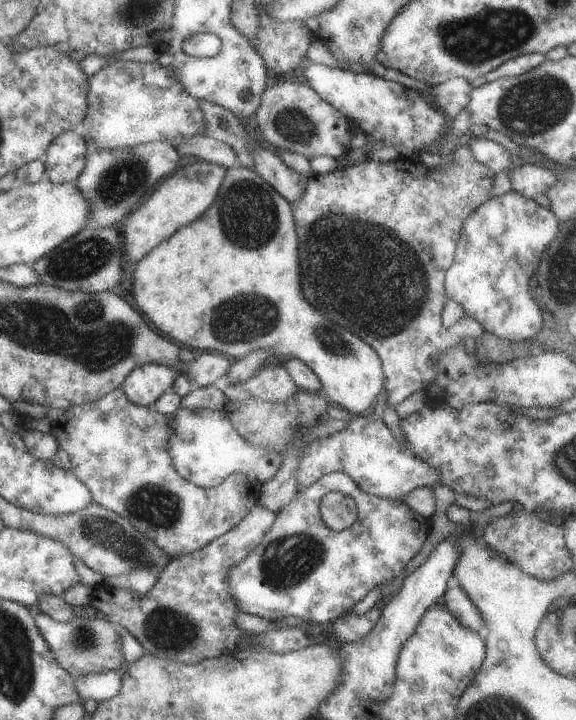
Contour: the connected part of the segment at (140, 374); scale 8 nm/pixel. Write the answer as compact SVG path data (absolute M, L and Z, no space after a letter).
M146 363L133 368L119 388L129 402L147 407L171 387L179 373L173 367Z

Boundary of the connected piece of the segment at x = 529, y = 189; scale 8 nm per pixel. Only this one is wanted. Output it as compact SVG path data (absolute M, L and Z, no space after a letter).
M522 165L510 173L510 191L527 199L545 195L556 182L556 174L536 165Z

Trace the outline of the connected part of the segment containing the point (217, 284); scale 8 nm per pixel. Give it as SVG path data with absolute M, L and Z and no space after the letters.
M238 166L227 169L210 208L135 263L131 274L131 298L139 313L163 336L189 350L207 350L235 361L251 350L263 348L271 355L301 360L319 382L317 394L341 409L345 417L371 411L377 394L384 388L376 353L351 332L327 322L323 314L303 300L290 204L252 169Z

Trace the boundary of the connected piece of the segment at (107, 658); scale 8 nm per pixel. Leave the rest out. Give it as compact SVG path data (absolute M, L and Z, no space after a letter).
M42 613L34 618L39 635L45 640L55 661L75 678L82 673L95 673L103 669L117 669L124 660L120 637L115 632L114 624L105 620L88 620L75 617L67 623L57 623Z

